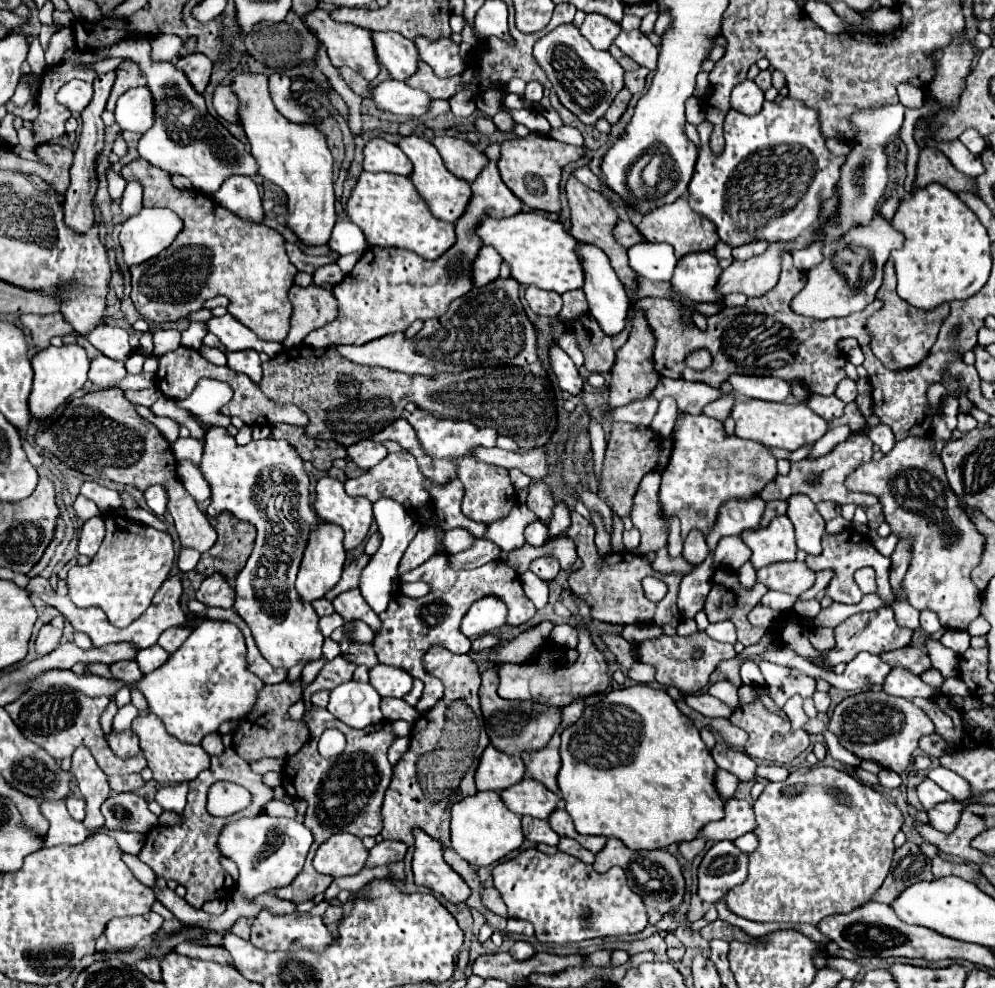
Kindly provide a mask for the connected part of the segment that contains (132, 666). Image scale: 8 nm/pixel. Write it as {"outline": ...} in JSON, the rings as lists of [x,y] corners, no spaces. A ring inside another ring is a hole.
{"outline":[[[134,660],[130,662],[114,662],[110,664],[110,672],[114,678],[120,678],[120,680],[126,680],[126,682],[134,682],[138,678],[142,678],[142,672],[138,668],[138,664]]]}

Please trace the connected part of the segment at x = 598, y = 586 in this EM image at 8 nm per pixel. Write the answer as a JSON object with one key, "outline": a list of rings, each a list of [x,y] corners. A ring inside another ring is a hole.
{"outline":[[[576,510],[570,512],[570,526],[564,530],[562,534],[564,538],[572,538],[578,558],[582,560],[582,566],[574,572],[568,574],[568,584],[570,590],[576,592],[578,596],[586,598],[590,604],[594,604],[592,610],[592,618],[598,618],[602,622],[612,622],[612,624],[646,624],[646,622],[654,622],[658,626],[662,624],[676,624],[678,622],[678,606],[676,606],[676,594],[678,594],[678,584],[682,580],[680,574],[656,574],[650,566],[650,562],[646,560],[646,556],[608,556],[604,558],[596,544],[594,544],[594,528],[592,524],[580,516]],[[646,576],[654,576],[662,582],[666,582],[668,586],[668,594],[670,594],[670,610],[660,608],[656,602],[650,602],[644,596],[642,590],[642,578]]]}

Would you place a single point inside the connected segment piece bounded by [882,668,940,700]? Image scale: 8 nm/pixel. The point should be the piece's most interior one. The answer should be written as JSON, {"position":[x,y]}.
{"position":[900,682]}

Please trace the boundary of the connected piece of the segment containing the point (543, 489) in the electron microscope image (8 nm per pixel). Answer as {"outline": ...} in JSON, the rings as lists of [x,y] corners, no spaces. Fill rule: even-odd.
{"outline":[[[544,482],[530,484],[530,494],[528,494],[526,506],[538,516],[538,520],[542,520],[544,524],[548,524],[552,508],[554,508],[554,500],[550,496],[550,488]]]}

